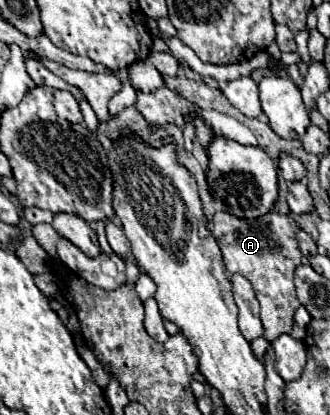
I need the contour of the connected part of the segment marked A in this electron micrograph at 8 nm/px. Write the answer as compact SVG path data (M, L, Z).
M218 211L212 219L212 235L222 251L222 261L228 273L246 277L260 303L260 319L264 325L262 337L272 343L282 333L292 333L294 313L300 307L294 289L294 269L300 263L300 249L294 239L298 225L292 225L286 215L266 213L258 219L238 219L230 213Z

